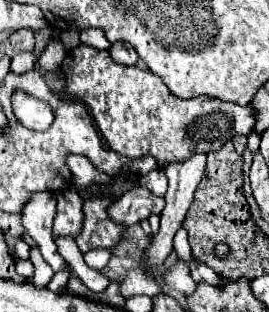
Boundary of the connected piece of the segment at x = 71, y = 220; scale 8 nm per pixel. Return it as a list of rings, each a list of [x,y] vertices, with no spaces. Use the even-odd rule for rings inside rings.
[[[79,193],[57,195],[57,215],[53,225],[53,237],[77,237],[83,227],[83,201]]]

